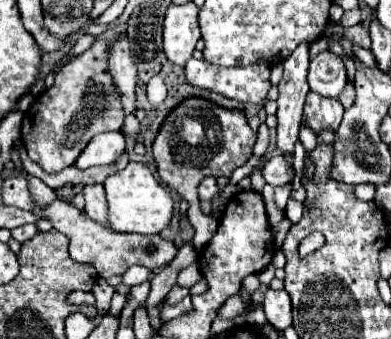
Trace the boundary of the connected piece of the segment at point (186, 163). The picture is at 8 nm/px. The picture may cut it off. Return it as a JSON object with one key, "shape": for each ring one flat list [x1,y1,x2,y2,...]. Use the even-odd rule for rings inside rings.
{"shape":[[191,97,185,99,177,109,169,113,165,119,155,143,153,143,153,155,157,161,157,171,159,177,163,179,165,185,175,189,181,199,189,203,187,209,187,219,195,227,195,249,201,253,211,237,217,231,217,221,209,215,203,215,199,209,199,197,197,197,197,187,203,177,221,177,225,175,227,179,231,173,245,165,247,159,253,155,253,145,257,141,257,133,249,127,245,115,241,111,229,111,223,107,217,107,205,99]]}

